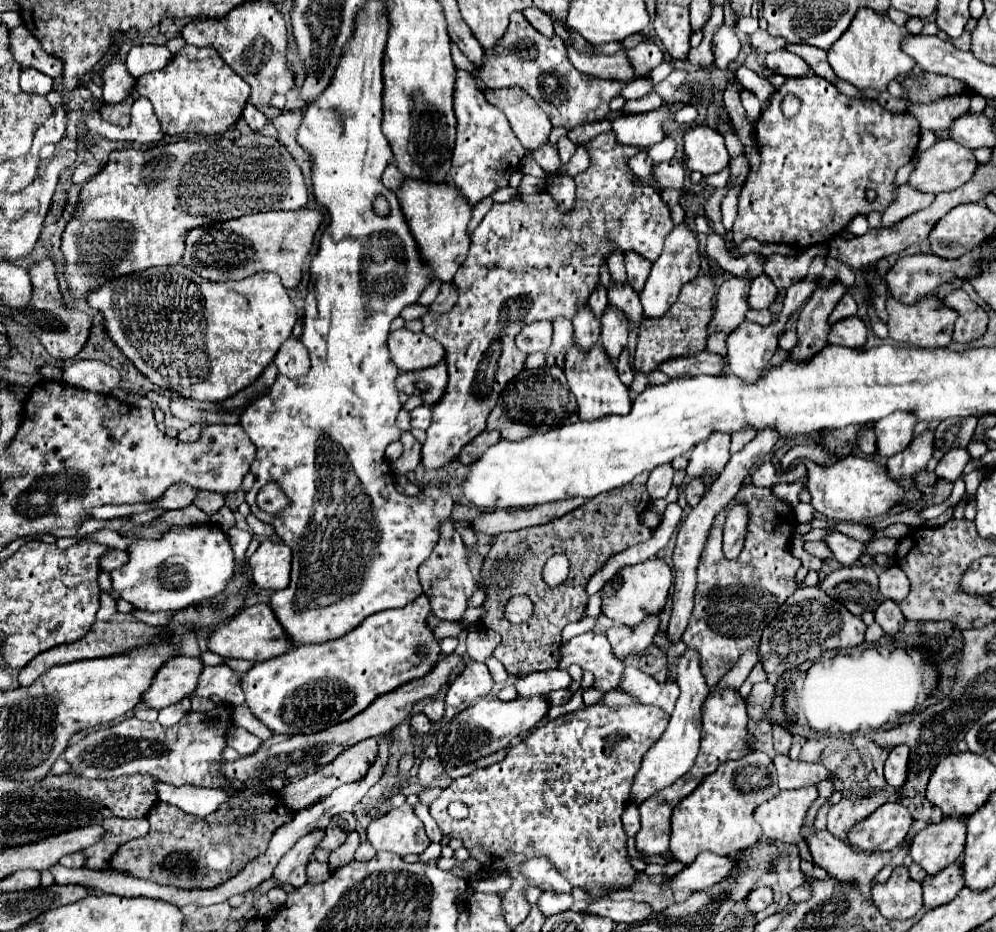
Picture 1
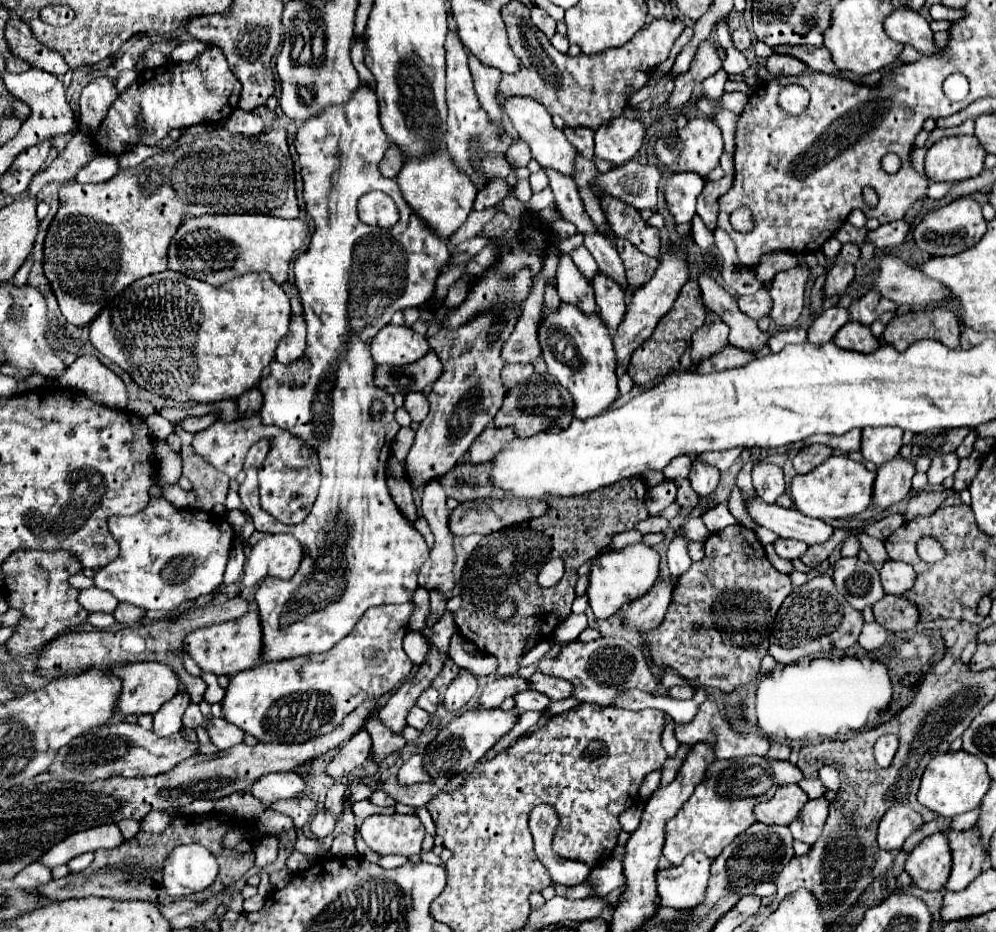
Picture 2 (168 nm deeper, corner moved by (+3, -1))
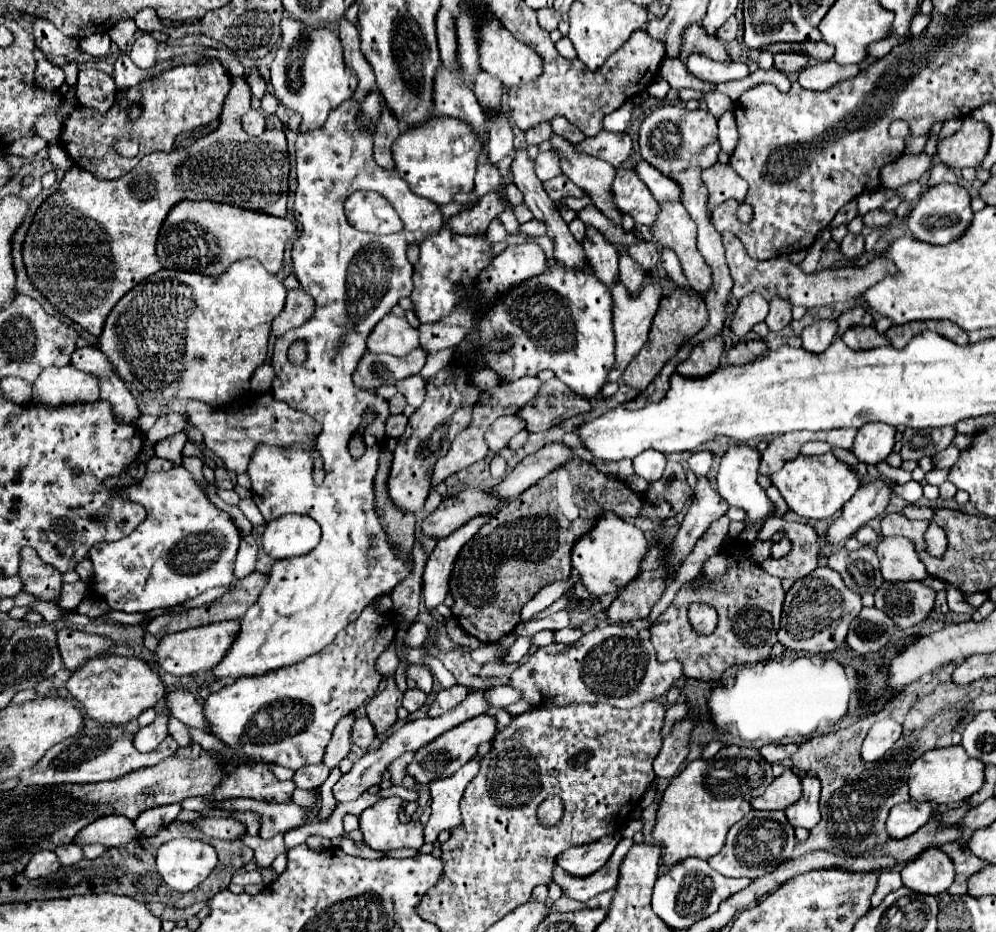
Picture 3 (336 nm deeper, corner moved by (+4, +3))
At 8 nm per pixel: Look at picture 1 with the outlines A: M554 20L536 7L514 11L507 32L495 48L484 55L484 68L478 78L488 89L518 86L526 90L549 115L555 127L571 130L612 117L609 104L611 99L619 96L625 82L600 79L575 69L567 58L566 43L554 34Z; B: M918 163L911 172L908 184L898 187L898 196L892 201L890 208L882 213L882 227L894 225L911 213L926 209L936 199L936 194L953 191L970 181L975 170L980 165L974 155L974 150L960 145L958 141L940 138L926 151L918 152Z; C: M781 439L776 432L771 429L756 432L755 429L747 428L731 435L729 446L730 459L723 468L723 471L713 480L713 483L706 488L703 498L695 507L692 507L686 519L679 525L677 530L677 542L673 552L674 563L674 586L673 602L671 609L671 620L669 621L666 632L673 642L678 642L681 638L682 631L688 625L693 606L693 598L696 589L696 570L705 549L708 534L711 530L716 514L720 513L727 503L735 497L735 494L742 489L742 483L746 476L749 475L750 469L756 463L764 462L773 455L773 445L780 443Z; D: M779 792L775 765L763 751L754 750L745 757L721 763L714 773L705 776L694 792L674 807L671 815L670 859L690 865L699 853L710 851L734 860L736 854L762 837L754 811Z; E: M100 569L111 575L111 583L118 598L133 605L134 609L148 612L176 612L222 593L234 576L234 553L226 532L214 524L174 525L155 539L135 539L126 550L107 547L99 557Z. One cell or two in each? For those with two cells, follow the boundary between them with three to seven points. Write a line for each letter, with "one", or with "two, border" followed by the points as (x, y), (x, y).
A: two, border (523, 12), (522, 14), (526, 20), (541, 34), (548, 37), (554, 35)
B: two, border (907, 184), (924, 192), (936, 193)
C: two, border (757, 432), (741, 450), (730, 455)
D: one
E: two, border (126, 550), (126, 562), (109, 573)

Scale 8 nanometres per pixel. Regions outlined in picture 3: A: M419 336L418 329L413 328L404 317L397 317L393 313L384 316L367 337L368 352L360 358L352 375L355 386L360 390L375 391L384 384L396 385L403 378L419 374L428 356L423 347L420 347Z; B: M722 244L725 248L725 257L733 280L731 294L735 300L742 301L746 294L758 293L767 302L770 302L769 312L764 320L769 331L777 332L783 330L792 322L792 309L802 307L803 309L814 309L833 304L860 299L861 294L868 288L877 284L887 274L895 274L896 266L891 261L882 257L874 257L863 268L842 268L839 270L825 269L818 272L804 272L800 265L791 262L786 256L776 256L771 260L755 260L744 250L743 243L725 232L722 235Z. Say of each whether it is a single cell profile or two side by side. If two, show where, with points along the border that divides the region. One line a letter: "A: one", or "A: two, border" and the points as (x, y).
A: two, border (419, 347), (417, 346), (401, 356), (384, 352), (368, 352)
B: two, border (770, 303), (778, 296), (782, 297), (793, 307)

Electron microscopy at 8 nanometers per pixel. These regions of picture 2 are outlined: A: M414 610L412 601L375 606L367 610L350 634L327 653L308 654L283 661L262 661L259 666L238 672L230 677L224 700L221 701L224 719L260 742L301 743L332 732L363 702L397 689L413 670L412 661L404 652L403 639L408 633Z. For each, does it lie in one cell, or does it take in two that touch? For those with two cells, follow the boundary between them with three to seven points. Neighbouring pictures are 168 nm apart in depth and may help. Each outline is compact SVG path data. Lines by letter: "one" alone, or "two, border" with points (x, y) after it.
A: one

